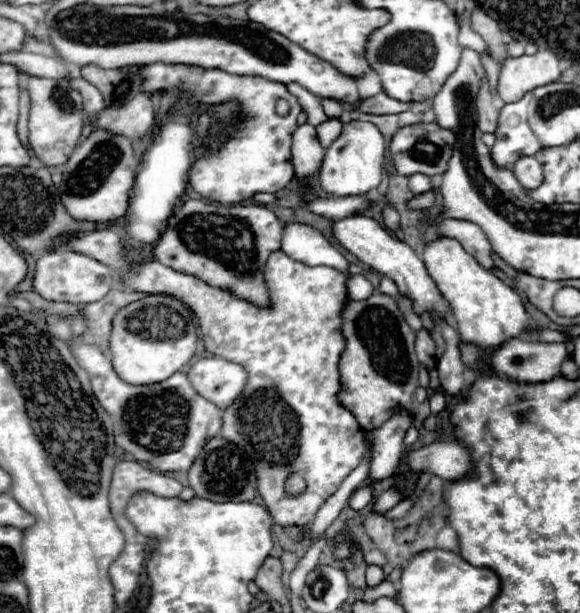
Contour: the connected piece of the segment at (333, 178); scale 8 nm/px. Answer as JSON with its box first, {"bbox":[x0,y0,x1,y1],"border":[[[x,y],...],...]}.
{"bbox":[321,121,385,195],"border":[[[349,121],[343,125],[343,133],[327,147],[321,165],[321,187],[331,195],[363,195],[375,189],[381,181],[385,141],[377,125],[369,121]]]}

